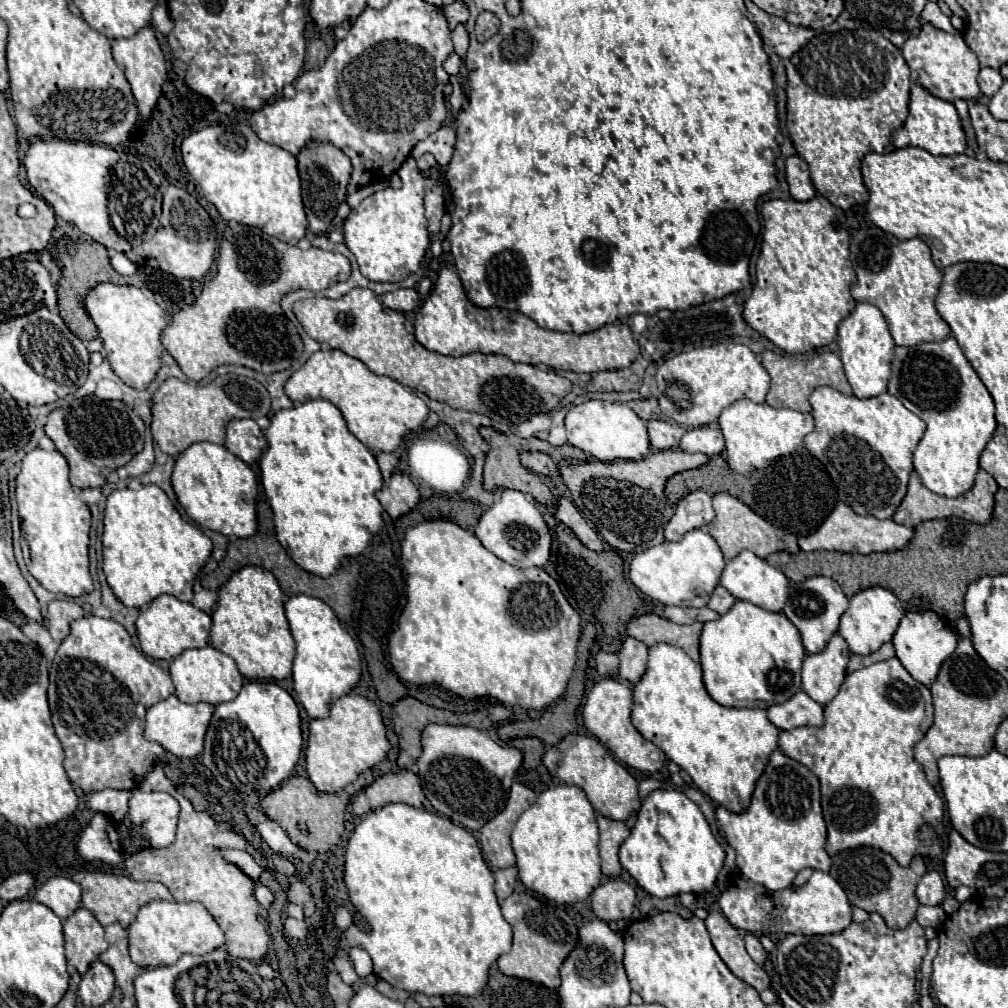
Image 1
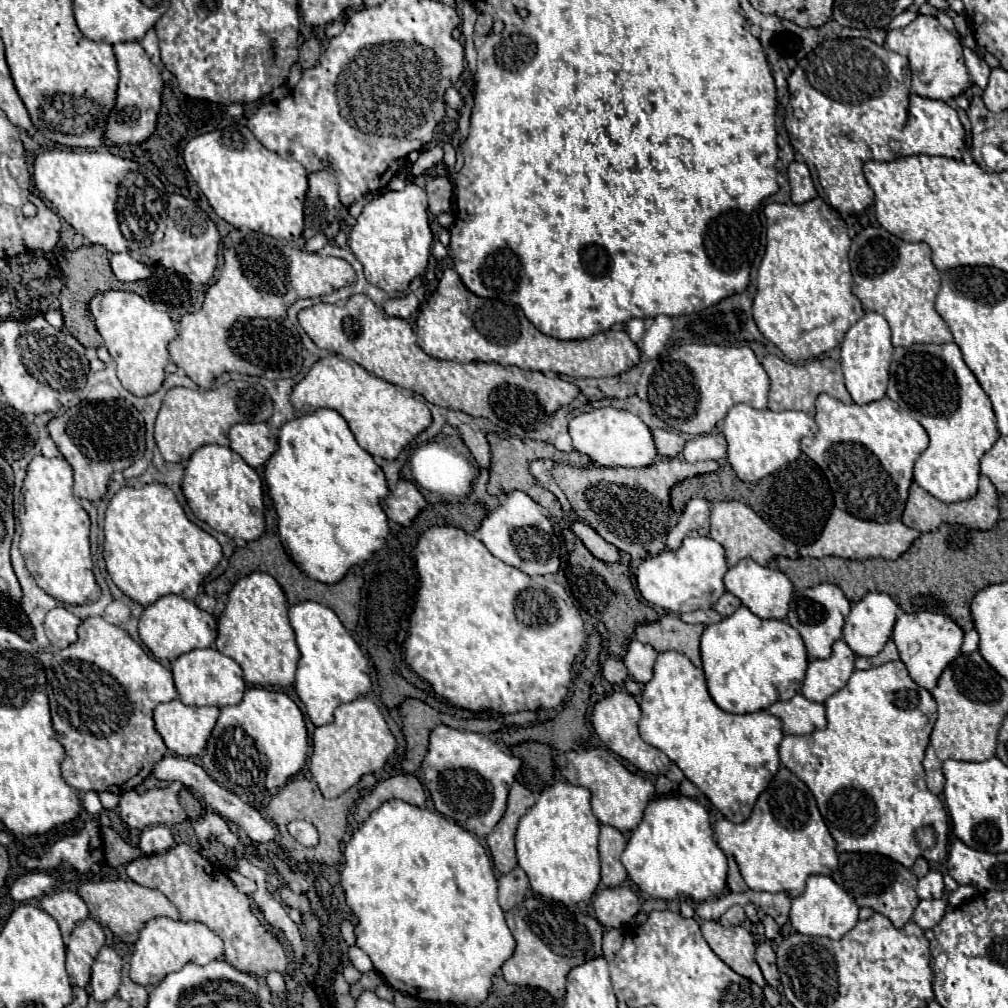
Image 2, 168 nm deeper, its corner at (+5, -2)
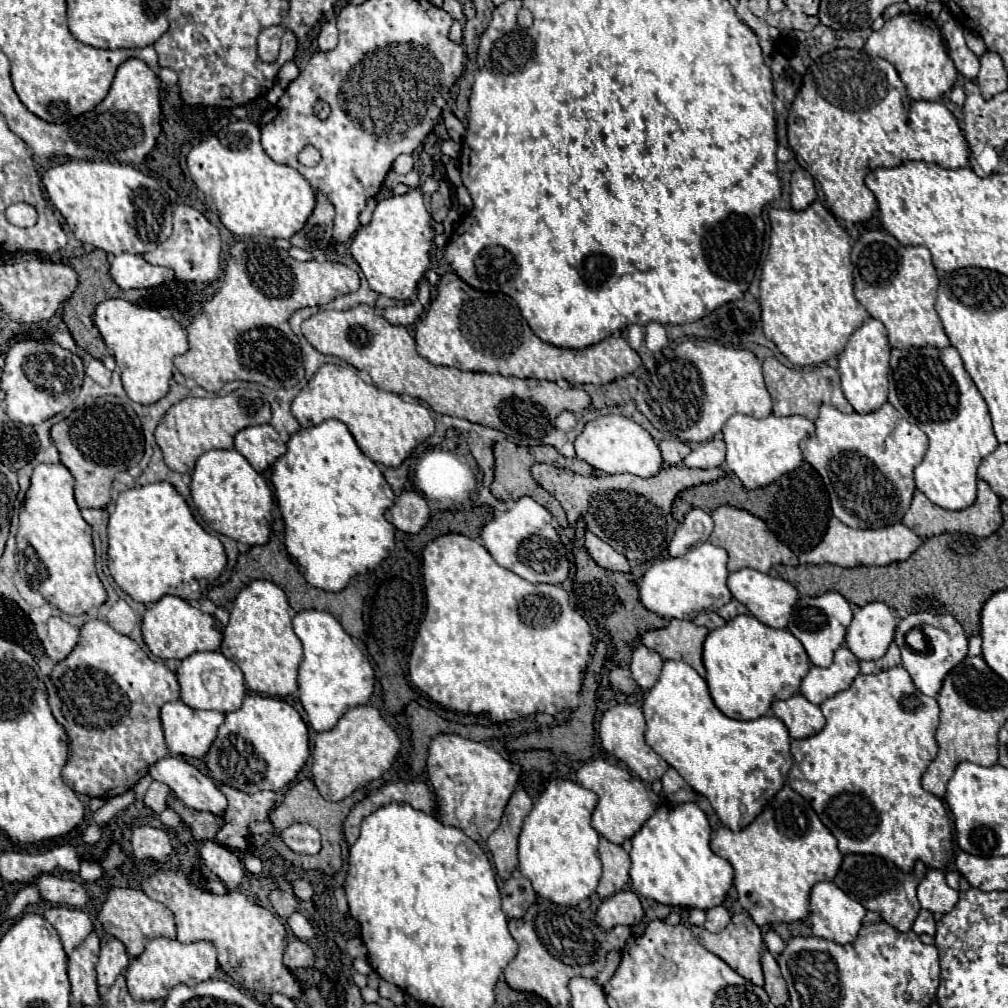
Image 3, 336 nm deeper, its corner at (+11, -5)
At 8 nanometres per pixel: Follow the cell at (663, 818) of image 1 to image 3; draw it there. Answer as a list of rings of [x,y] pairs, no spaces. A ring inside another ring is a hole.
[[[666,803],[632,837],[632,889],[664,905],[710,909],[724,901],[734,881],[732,865],[710,851],[710,823],[696,803]]]

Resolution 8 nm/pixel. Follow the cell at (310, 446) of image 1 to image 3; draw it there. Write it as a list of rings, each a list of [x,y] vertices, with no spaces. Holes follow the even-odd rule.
[[[326,419],[320,425],[292,433],[286,443],[286,453],[272,465],[270,481],[284,519],[286,551],[310,585],[324,591],[342,591],[350,577],[374,569],[394,549],[394,525],[384,519],[384,511],[392,505],[394,493],[376,463],[358,449],[342,421]]]

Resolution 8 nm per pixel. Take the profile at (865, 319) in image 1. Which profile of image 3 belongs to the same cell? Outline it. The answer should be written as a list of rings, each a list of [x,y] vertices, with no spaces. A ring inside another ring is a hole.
[[[868,317],[862,327],[858,327],[848,339],[844,351],[838,355],[838,373],[842,379],[842,391],[848,403],[858,413],[876,411],[886,403],[888,393],[888,361],[890,361],[890,345],[884,325],[880,321]]]

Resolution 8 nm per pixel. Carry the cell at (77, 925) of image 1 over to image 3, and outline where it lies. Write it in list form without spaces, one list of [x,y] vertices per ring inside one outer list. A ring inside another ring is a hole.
[[[92,931],[68,955],[68,979],[70,979],[72,991],[82,991],[82,997],[80,997],[82,1005],[100,1005],[96,971],[94,971],[98,953],[100,953],[100,941],[98,941],[98,935]]]

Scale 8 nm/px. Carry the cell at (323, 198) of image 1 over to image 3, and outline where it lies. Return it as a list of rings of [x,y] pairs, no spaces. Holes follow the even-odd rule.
[[[316,193],[316,207],[308,217],[306,225],[290,239],[294,247],[300,249],[328,249],[332,239],[332,219],[334,207],[324,193]]]

